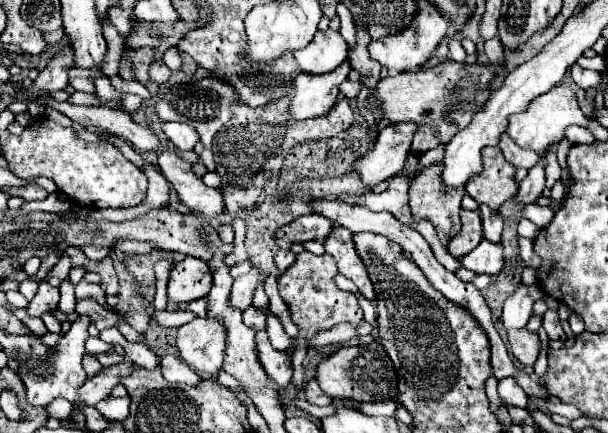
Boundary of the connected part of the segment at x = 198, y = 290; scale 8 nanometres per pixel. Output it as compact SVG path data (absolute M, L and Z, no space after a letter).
M184 257L176 263L168 281L168 301L190 303L206 297L212 287L212 273L206 261L196 257Z

